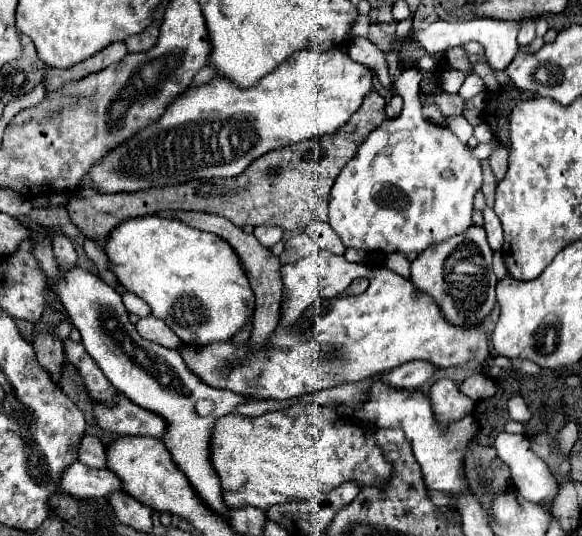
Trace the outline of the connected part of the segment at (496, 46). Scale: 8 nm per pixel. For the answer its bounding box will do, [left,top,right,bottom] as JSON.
[408,19,520,71]

